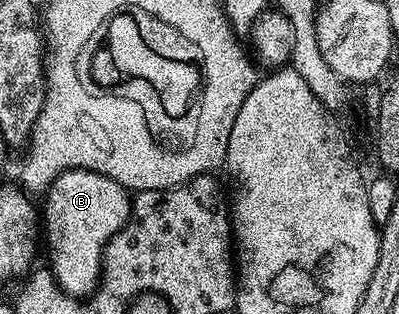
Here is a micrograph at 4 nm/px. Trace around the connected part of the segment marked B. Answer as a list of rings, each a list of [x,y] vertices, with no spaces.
[[[65,170],[56,176],[44,194],[46,207],[40,210],[44,223],[44,250],[50,253],[49,269],[65,294],[89,296],[102,273],[106,241],[130,218],[131,195],[116,180],[95,170]]]

